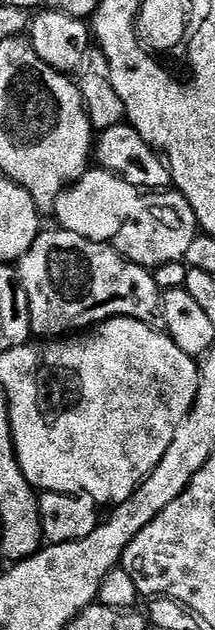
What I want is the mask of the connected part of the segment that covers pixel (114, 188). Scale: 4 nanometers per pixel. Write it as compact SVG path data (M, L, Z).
M90 168L79 180L58 196L54 215L59 229L69 230L86 240L111 243L118 236L122 224L130 218L141 191L108 170Z

